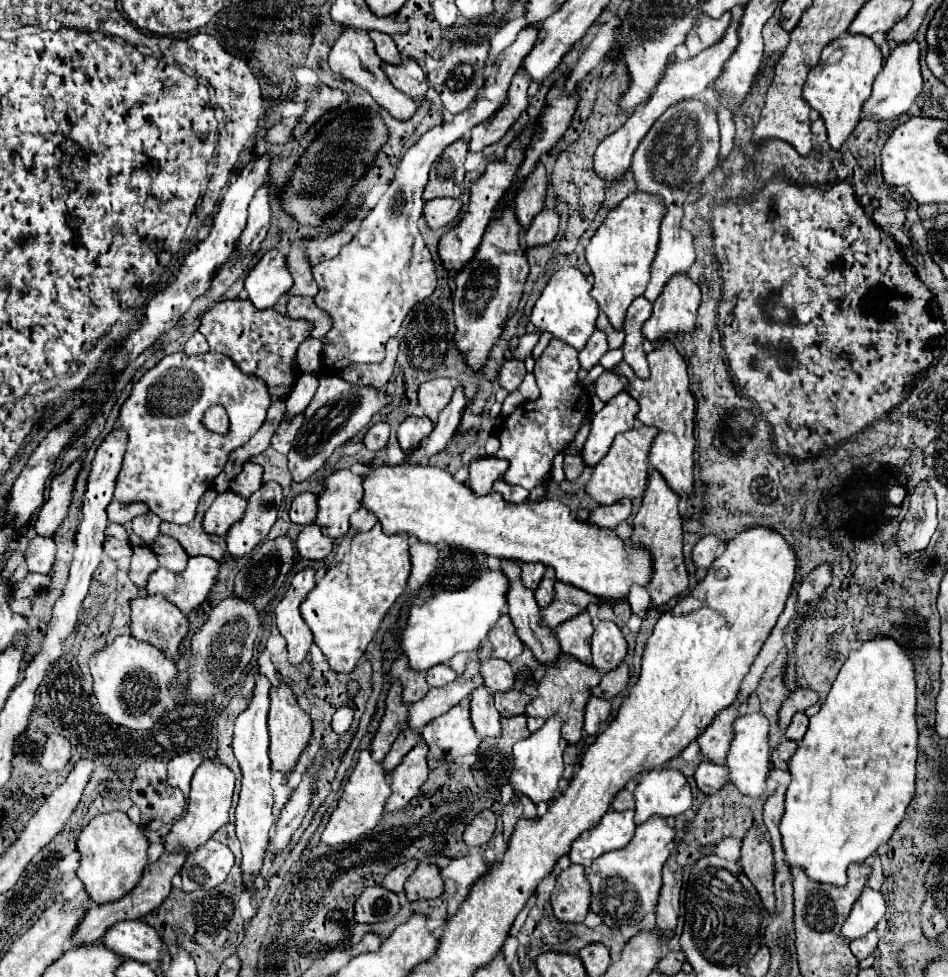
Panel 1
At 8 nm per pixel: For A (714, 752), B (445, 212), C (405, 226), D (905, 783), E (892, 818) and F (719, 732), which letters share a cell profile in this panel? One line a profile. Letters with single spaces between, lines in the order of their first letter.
A F
B
C
D E

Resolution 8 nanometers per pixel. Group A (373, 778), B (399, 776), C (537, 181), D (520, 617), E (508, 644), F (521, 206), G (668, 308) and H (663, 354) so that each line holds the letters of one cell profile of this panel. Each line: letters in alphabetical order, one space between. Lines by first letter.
A
B
C F
D
E
G
H

